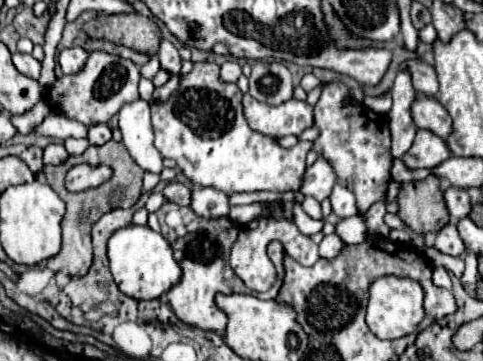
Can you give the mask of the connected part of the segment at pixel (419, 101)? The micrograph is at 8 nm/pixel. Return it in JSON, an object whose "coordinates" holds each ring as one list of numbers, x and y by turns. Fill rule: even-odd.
{"coordinates":[[416,93,416,99,412,101,410,113,412,113,414,125,418,129,434,131,436,135,440,135,444,139,450,135,450,115,438,103,436,97,428,97,428,95]]}

